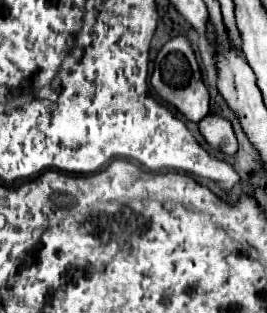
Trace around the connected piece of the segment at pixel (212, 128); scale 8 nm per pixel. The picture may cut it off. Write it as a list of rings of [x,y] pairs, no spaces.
[[[209,114],[199,122],[199,130],[205,136],[205,140],[211,144],[211,148],[221,150],[225,156],[231,156],[237,152],[237,138],[227,118]]]

